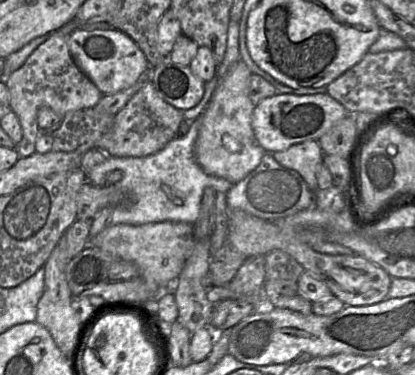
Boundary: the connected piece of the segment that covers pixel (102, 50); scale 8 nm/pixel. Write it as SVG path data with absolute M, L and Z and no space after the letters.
M76 30L68 36L68 47L75 64L103 95L133 86L151 68L143 51L119 30Z

